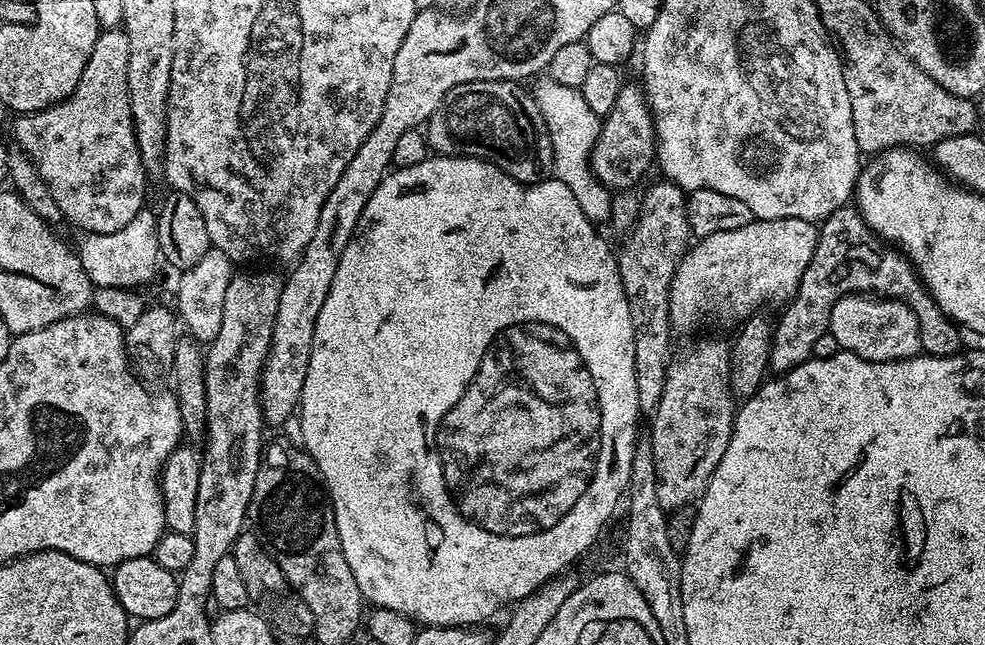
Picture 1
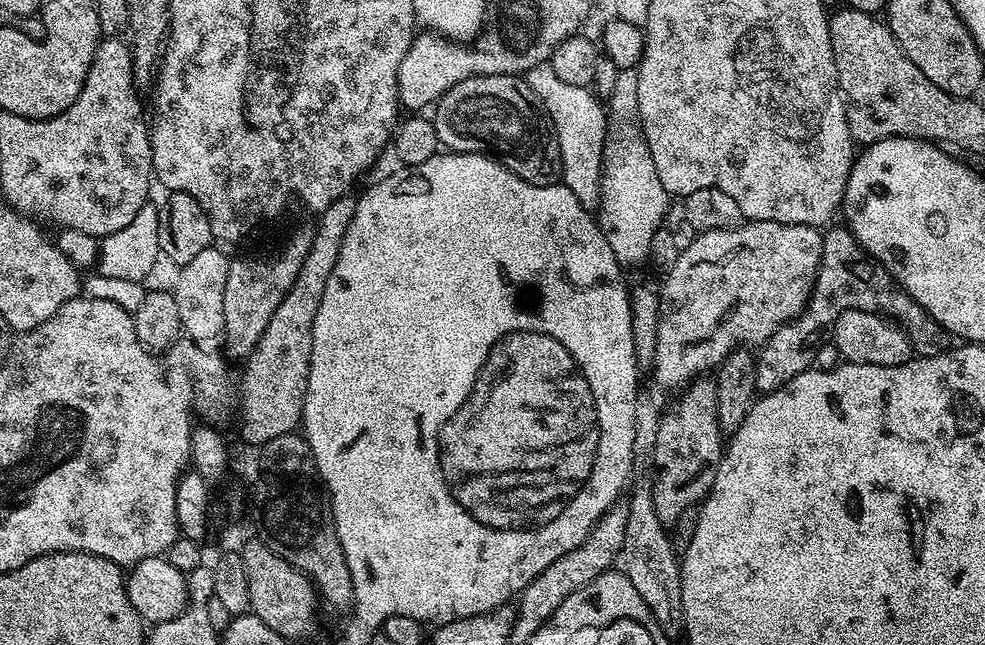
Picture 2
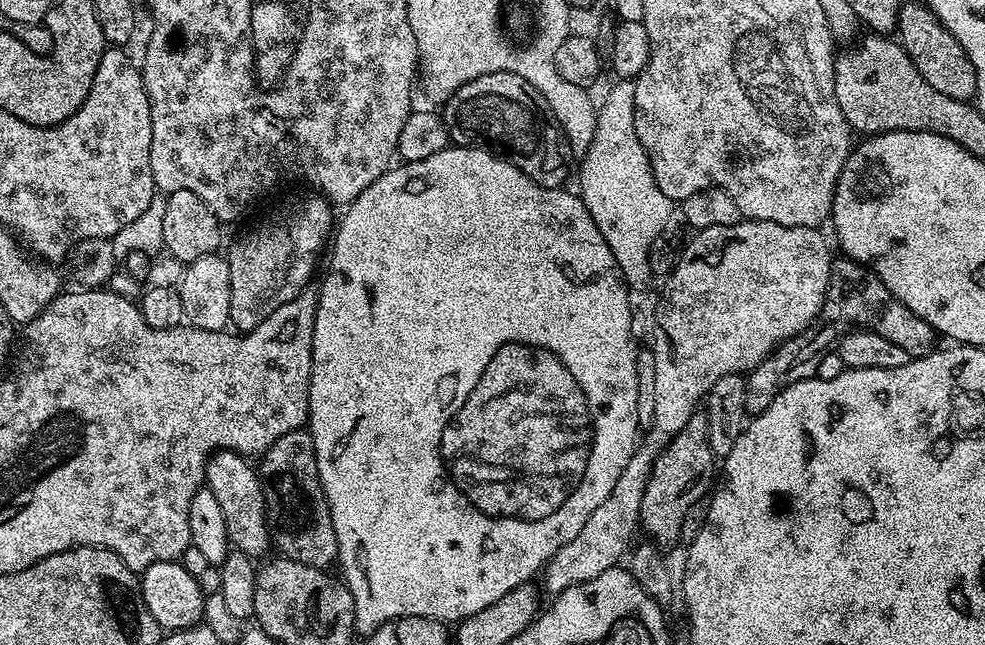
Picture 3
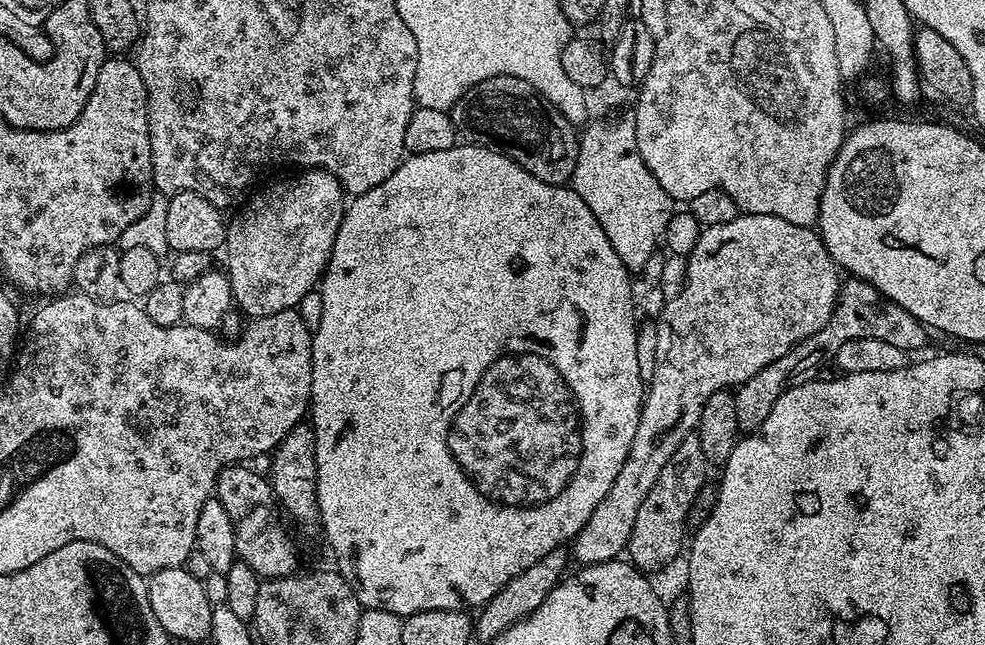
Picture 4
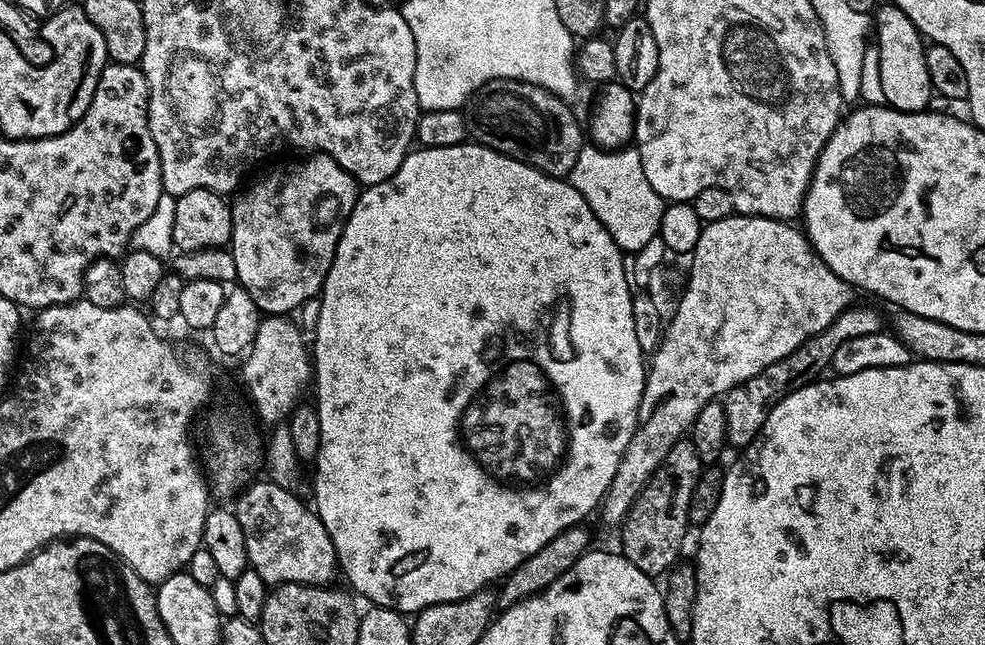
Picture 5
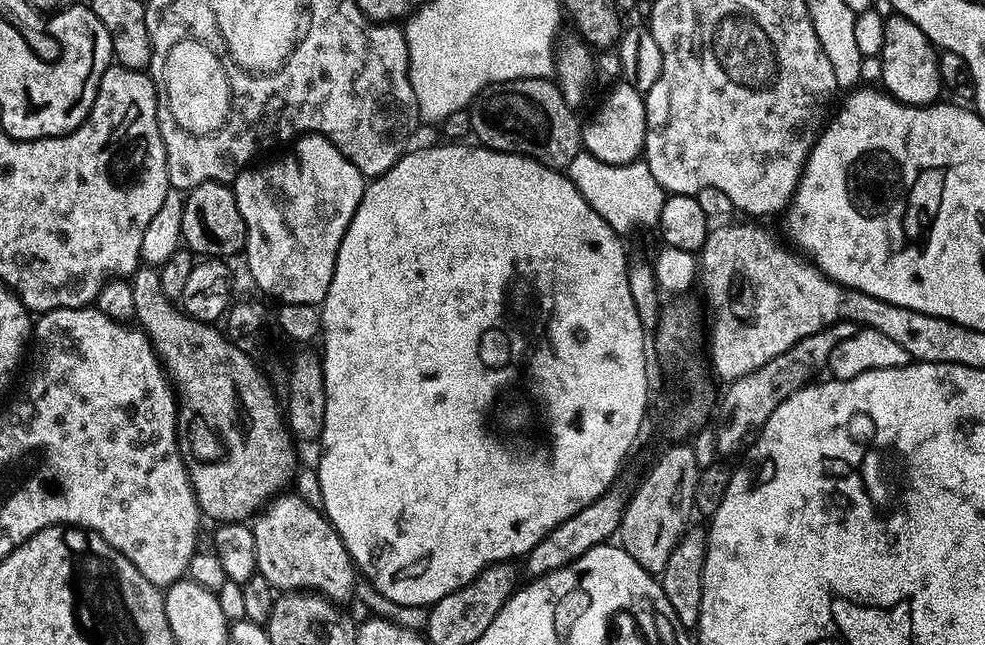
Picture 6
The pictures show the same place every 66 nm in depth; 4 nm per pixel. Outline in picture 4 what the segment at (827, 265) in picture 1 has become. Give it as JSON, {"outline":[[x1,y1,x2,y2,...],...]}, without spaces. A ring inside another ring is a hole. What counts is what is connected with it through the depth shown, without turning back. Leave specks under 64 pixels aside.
{"outline":[[848,278,843,281,842,295,832,310,830,322,818,330,818,334,810,334,810,338,799,341,789,352,782,354,778,362,770,362,770,366,762,366,754,378,745,384,739,385,733,395,734,416,737,419,739,431,744,434,757,432,766,422,770,410,774,410,774,402,799,384,806,384,821,375,824,363,835,361,838,350,846,346,846,342,874,338,882,342,890,342,890,346,898,346,898,350,915,354,930,336,929,329,925,328,919,320,913,318,909,312,902,310,893,300,885,296,870,282]]}

